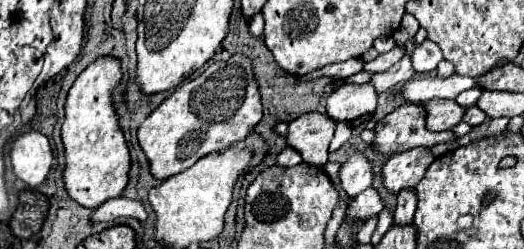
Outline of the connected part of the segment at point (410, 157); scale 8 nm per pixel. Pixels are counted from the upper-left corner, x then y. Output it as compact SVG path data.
M426 147L408 149L406 153L394 153L382 167L384 185L390 193L398 193L404 187L418 185L418 181L424 177L426 169L436 157Z

